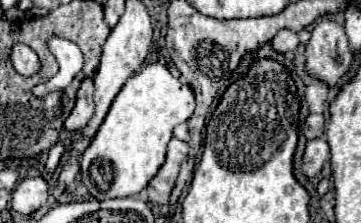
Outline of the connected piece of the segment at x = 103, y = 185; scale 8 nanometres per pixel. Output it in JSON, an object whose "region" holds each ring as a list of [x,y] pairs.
{"region":[[[153,62],[135,72],[123,90],[113,100],[113,106],[101,124],[97,138],[81,160],[81,180],[89,194],[97,200],[125,198],[139,194],[149,184],[149,178],[165,162],[167,142],[173,128],[185,122],[195,110],[195,94],[189,84],[181,82],[161,62]]]}

